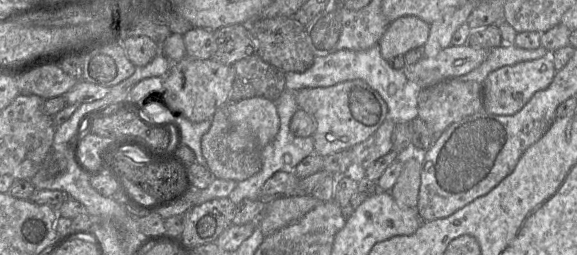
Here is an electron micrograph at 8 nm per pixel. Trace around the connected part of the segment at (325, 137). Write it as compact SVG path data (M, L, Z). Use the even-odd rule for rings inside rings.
M360 79L344 81L330 87L301 89L296 93L296 103L298 108L310 114L316 123L316 130L313 134L314 151L322 157L342 150L350 150L355 145L367 140L382 125L389 111L380 94Z

